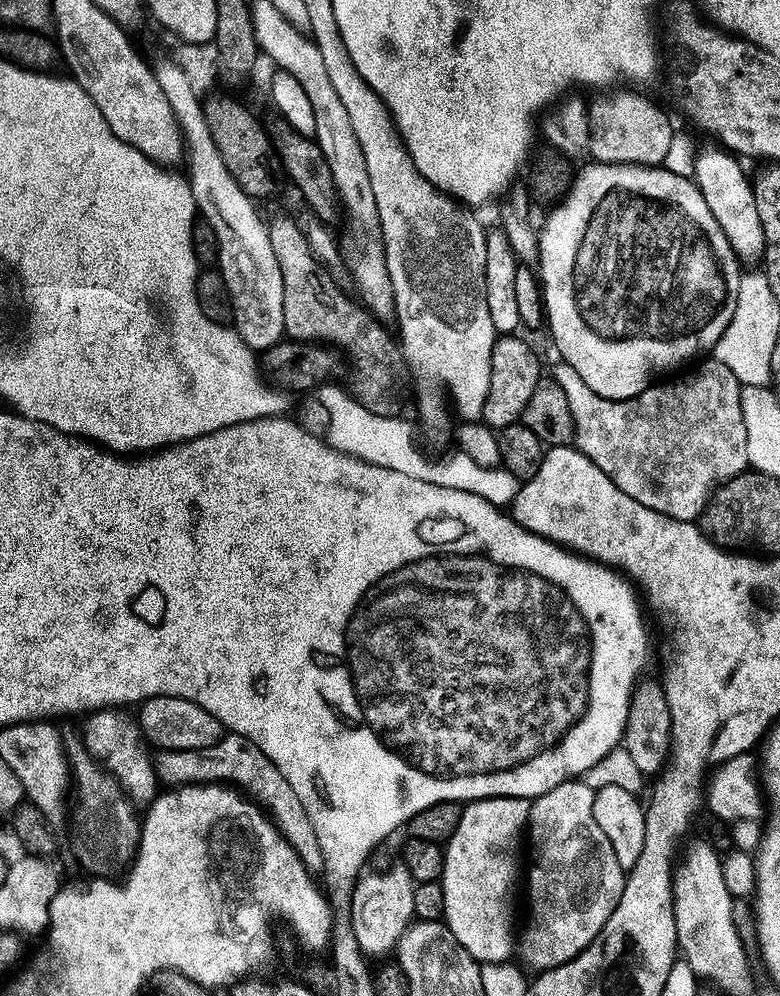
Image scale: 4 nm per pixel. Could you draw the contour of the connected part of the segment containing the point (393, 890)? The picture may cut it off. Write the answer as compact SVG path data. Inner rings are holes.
M403 866L388 868L385 872L372 872L361 875L352 890L352 925L354 938L365 957L384 956L395 949L408 925L416 916L414 892L416 884Z

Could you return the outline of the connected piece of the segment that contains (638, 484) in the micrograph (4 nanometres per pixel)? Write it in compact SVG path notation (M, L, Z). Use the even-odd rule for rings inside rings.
M715 358L704 359L681 380L672 380L669 384L653 382L629 400L602 398L590 390L582 378L578 378L578 370L569 364L557 363L554 372L558 386L562 386L566 394L566 402L570 402L570 414L576 427L575 447L586 454L586 458L590 458L590 462L594 462L594 466L598 466L598 470L602 470L602 474L606 474L610 482L618 486L618 490L630 494L634 502L642 502L642 506L658 510L675 520L695 521L703 511L712 489L749 467L740 380L734 378L730 366L722 366L722 362Z

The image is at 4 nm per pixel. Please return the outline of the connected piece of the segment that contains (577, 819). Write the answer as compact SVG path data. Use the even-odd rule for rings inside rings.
M577 778L562 782L558 786L554 786L554 790L537 796L531 801L526 825L526 840L527 843L528 840L532 843L532 865L530 865L529 868L527 865L526 868L526 876L528 872L528 921L524 924L524 933L522 933L521 936L519 933L518 936L518 956L520 952L521 961L519 960L519 963L523 965L525 969L533 968L533 973L539 974L548 971L549 968L557 968L573 960L582 950L586 950L586 946L590 946L590 942L600 933L602 926L610 918L614 906L618 906L618 898L624 889L624 881L626 879L625 869L621 868L618 858L606 838L606 834L602 834L602 826L598 826L598 822L594 822L595 797L595 791L591 790L588 786L584 786L582 780Z

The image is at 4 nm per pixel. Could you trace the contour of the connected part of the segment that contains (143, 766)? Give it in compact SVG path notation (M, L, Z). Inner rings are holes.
M101 708L95 712L87 713L83 717L82 739L88 746L100 744L99 759L104 767L116 777L116 781L120 783L120 789L123 790L125 796L132 801L133 805L147 806L158 795L156 765L150 755L150 748L145 741L144 734L140 731L137 717L133 713L131 716L128 712L131 711Z

